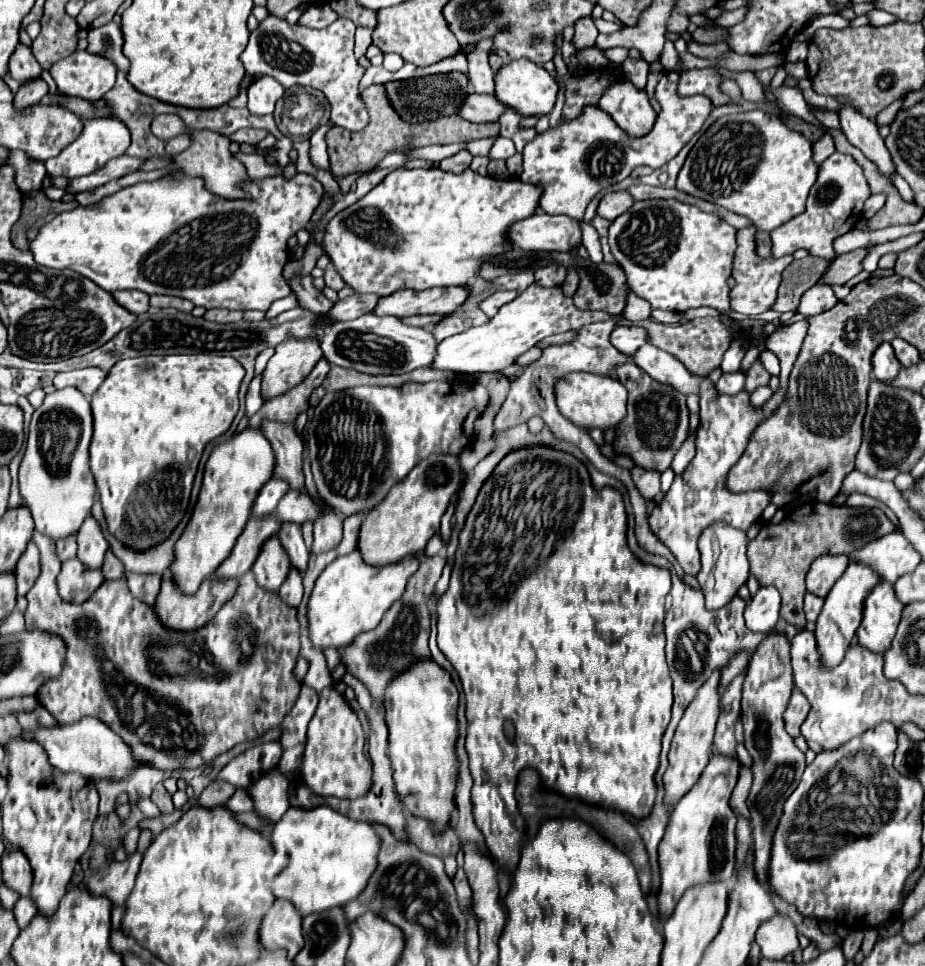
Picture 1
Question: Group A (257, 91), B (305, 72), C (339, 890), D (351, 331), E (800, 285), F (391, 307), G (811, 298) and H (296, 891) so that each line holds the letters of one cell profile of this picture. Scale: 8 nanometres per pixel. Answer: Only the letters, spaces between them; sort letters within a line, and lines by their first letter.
A
B
C H
D
E
F
G

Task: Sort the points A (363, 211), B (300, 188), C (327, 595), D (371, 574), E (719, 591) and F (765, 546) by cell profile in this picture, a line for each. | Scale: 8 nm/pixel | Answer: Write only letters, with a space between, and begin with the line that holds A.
A
B
C D
E
F

